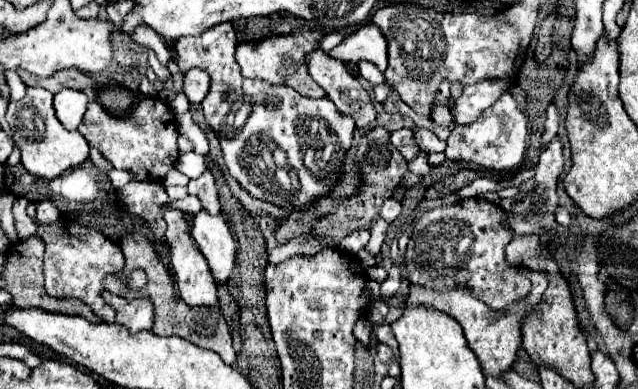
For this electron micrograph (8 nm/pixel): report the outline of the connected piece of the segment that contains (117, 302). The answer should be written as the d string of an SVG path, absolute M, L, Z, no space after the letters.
M104 291L104 299L116 309L116 323L128 327L130 333L150 331L154 325L154 305L150 299L126 299Z

